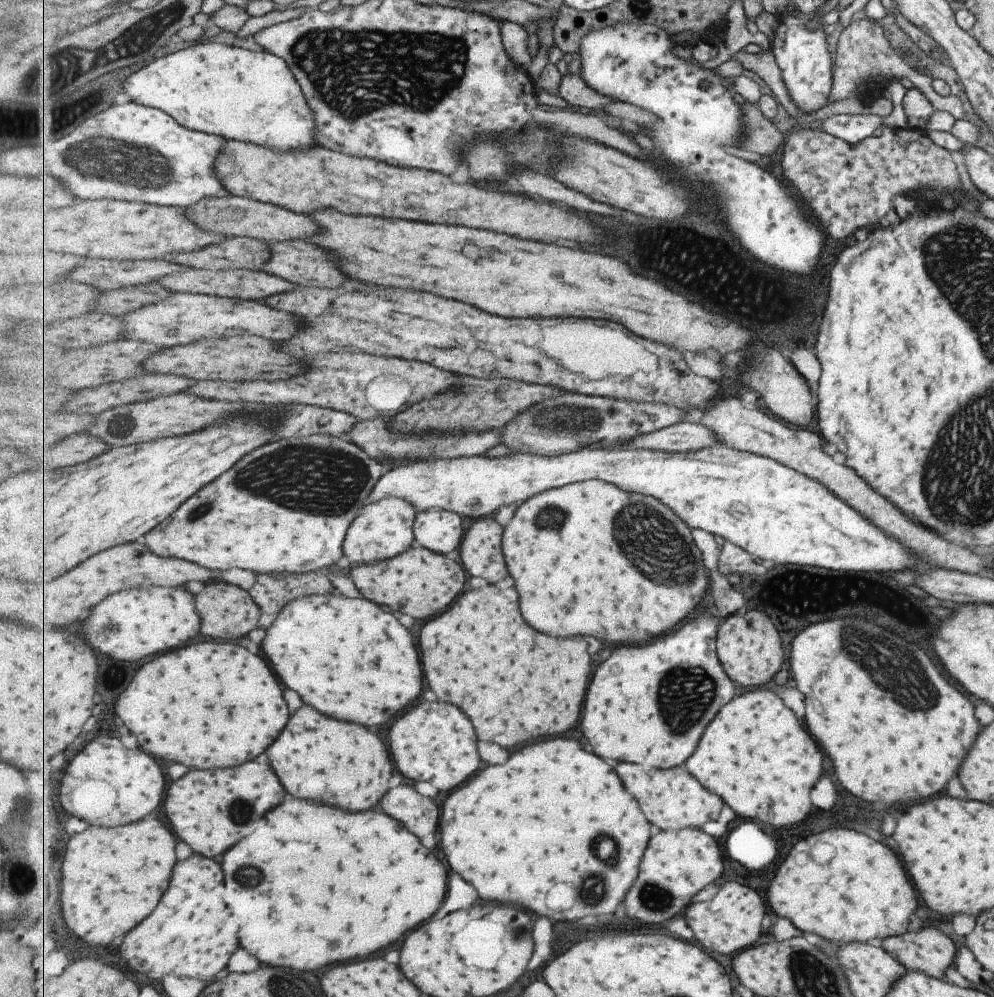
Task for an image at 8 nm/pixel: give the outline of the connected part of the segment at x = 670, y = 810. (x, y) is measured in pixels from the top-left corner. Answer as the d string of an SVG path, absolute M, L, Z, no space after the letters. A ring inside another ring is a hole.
M623 762L623 776L625 788L641 800L641 808L645 816L649 816L652 824L661 831L679 830L682 828L703 828L705 824L717 820L723 810L723 798L717 794L707 792L703 789L695 776L683 770L683 768L669 768L669 770L649 770L645 772L639 764Z

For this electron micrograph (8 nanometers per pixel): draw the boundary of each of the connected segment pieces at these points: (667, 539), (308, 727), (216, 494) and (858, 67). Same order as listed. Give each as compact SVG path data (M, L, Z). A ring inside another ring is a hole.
M593 479L576 482L568 484L563 488L553 488L553 490L533 496L531 500L524 502L515 511L512 519L504 526L503 546L505 546L505 558L509 560L509 572L517 580L517 590L521 592L521 610L523 610L525 620L529 620L529 624L533 624L533 628L537 628L541 632L547 632L547 634L553 634L553 636L573 636L575 632L579 634L583 622L587 622L587 620L581 620L581 624L579 624L575 620L573 612L567 614L569 616L567 622L561 622L561 624L555 622L555 608L557 608L557 614L563 616L565 612L561 608L569 600L577 602L577 614L587 614L587 616L601 614L601 626L599 626L601 640L615 642L615 644L635 644L635 642L641 644L641 642L647 642L651 636L659 636L659 634L671 630L673 626L677 626L681 620L687 618L687 614L691 610L695 610L695 606L701 602L703 596L708 596L707 592L705 592L707 584L710 584L710 580L707 578L709 576L707 574L708 570L705 570L705 566L703 566L701 551L693 541L692 529L689 528L689 525L685 524L685 521L681 520L681 517L677 516L677 513L673 512L669 505L663 504L661 500L657 500L657 498L652 496L645 496L644 494L625 492L625 489L604 480ZM649 560L655 564L653 572L657 572L657 568L667 568L667 570L671 570L671 576L677 576L677 578L669 578L665 582L657 582L659 578L649 580Z
M307 704L293 714L289 728L285 728L281 740L269 748L267 756L287 792L299 798L337 804L351 812L373 808L389 790L393 776L391 754L375 732L353 722L325 716Z
M317 434L317 436L309 436L309 438L272 441L253 450L253 452L249 452L245 458L237 461L237 464L229 469L229 472L225 472L225 476L221 476L219 480L207 484L196 495L191 496L187 500L187 504L181 504L173 516L169 517L151 532L148 532L142 541L151 552L157 553L157 556L185 559L197 562L197 564L201 564L205 568L211 568L211 570L221 570L221 572L223 570L231 570L231 568L251 570L255 574L317 572L325 569L327 566L333 567L339 564L339 560L344 555L344 542L349 528L352 527L353 521L357 516L361 514L361 509L368 503L373 489L385 473L385 468L378 461L348 438L333 438L333 436Z
M870 19L864 20L851 20L847 28L841 30L838 40L835 46L835 54L837 55L836 70L833 73L833 90L831 91L831 97L833 100L829 102L835 102L847 96L855 96L859 98L859 94L863 96L865 92L865 84L869 85L869 88L875 86L875 78L881 76L885 83L891 78L905 78L910 81L913 87L917 88L934 109L938 111L946 111L951 114L955 119L963 119L963 110L961 108L961 102L958 98L949 94L948 96L939 96L931 86L932 79L923 73L918 73L909 68L895 52L893 48L889 46L887 38L883 36L883 30L877 25L875 21Z

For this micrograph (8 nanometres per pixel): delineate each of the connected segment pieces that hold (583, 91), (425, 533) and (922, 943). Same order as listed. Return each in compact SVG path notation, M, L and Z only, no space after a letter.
M571 73L563 76L559 96L565 98L573 106L587 106L587 108L603 108L605 104L611 102L607 96L601 96L601 94L593 92L585 84L582 76L572 75Z
M447 510L421 512L416 517L414 535L416 545L431 548L435 552L453 552L464 543L467 532L463 528L463 518L458 513Z
M923 928L915 932L905 932L901 936L890 936L878 942L878 945L895 960L898 960L905 970L923 972L935 980L945 980L945 970L953 967L955 946L949 938L935 928Z

